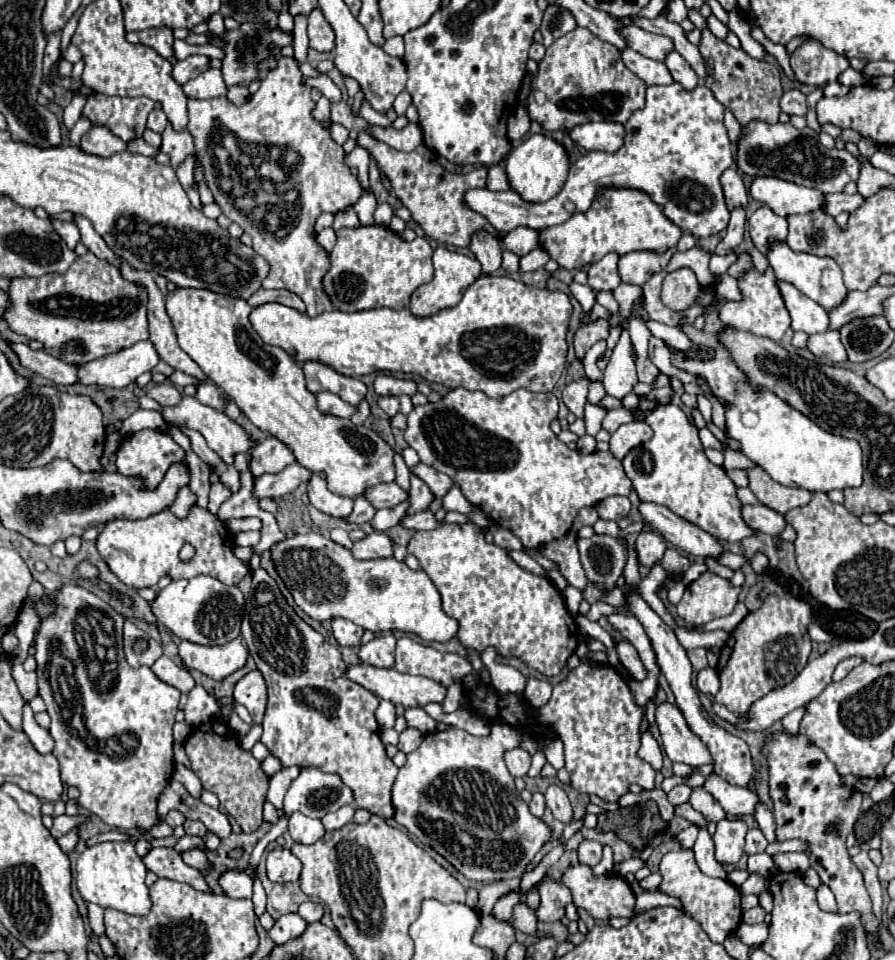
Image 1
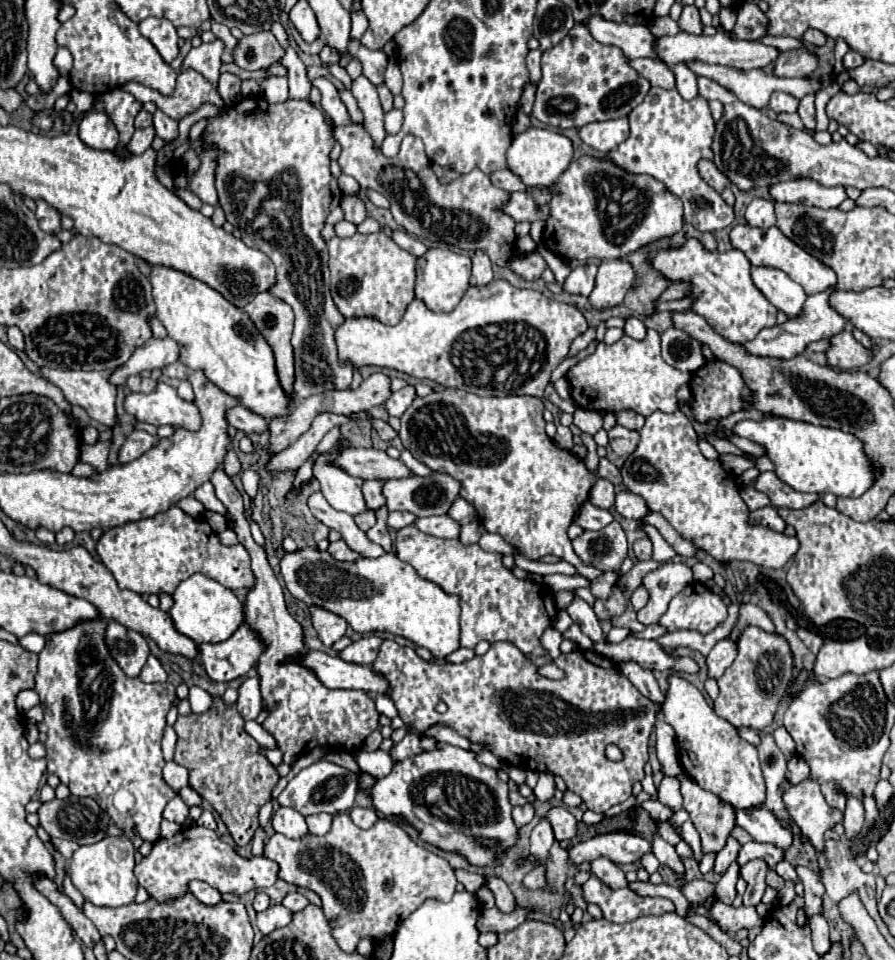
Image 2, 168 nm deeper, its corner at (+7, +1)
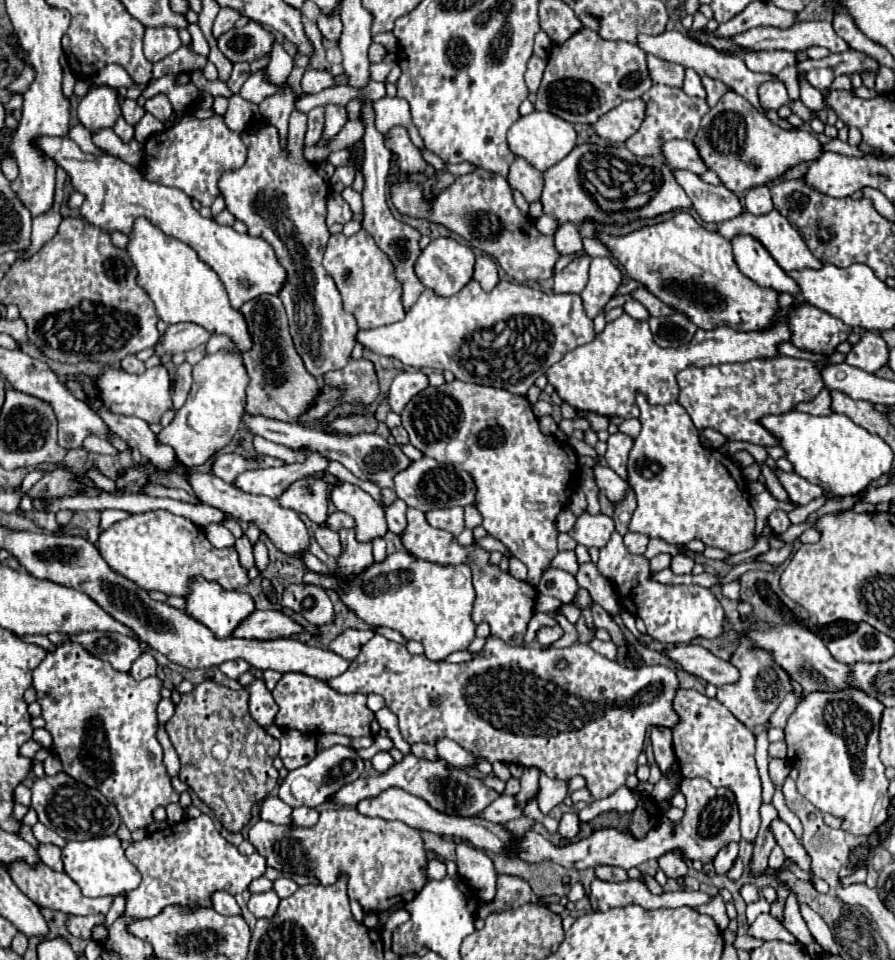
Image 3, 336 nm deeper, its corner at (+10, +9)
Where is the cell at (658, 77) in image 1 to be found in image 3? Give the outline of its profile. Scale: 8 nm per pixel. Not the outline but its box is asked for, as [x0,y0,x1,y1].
[648,56,686,88]

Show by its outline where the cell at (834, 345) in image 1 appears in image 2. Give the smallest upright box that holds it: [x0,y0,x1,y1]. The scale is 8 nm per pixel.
[825,330,871,368]

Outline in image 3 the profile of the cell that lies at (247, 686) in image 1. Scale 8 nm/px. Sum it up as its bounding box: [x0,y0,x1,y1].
[248,680,278,726]

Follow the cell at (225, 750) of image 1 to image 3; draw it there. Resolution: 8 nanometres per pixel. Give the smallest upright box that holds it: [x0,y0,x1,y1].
[166,680,278,832]

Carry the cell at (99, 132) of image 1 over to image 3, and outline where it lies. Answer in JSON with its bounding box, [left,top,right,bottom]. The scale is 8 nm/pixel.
[78,86,118,132]

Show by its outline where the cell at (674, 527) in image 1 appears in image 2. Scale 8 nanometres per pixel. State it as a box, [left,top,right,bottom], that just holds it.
[615,490,651,520]

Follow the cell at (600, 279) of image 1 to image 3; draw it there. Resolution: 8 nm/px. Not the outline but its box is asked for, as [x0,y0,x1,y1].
[554,256,590,294]

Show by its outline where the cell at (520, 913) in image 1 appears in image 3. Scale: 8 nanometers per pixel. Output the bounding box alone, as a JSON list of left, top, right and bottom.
[456,842,498,900]

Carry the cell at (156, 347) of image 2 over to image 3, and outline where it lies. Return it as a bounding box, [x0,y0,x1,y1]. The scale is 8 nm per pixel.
[156,322,212,354]

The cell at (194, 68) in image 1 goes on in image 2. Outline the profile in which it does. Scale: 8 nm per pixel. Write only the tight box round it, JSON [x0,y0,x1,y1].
[181,40,223,86]

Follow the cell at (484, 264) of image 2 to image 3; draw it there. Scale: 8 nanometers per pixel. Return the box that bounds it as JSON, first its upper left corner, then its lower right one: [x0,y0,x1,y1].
[474,256,498,292]

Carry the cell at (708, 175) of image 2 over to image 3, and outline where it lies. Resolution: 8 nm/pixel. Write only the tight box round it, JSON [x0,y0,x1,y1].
[662,140,706,174]

